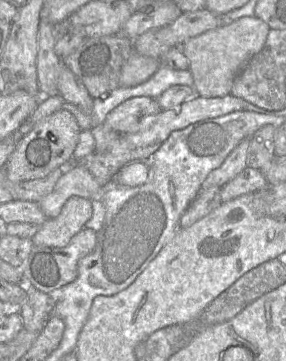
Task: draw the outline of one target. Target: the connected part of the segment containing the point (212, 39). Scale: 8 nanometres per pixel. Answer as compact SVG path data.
M245 16L232 22L224 22L178 46L189 61L195 93L210 98L231 94L236 77L251 58L262 50L269 31L269 25L260 18Z

